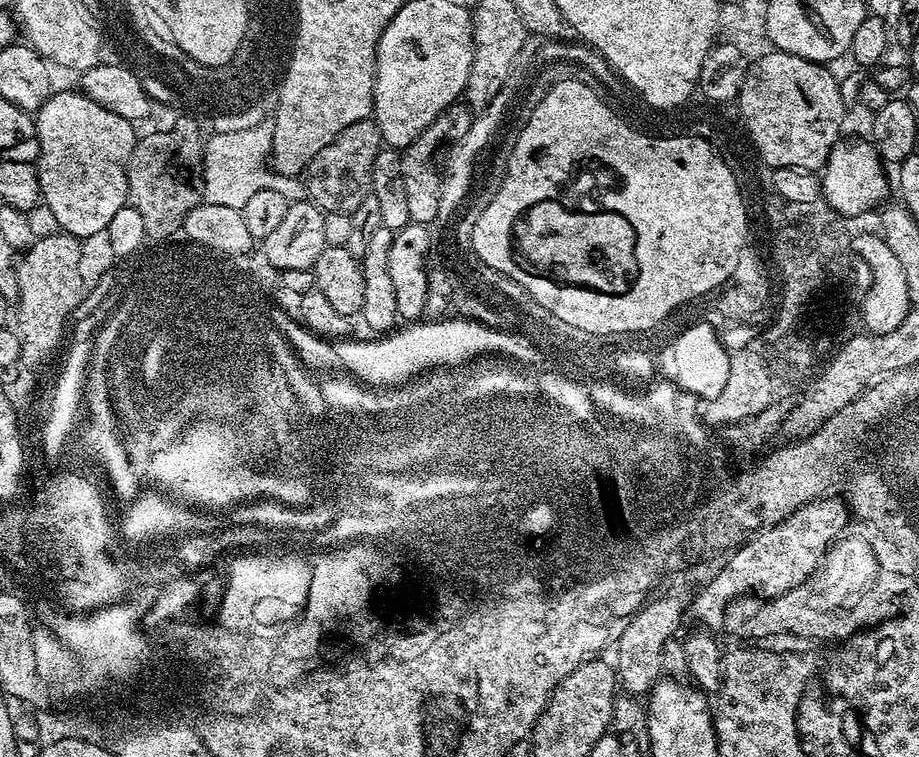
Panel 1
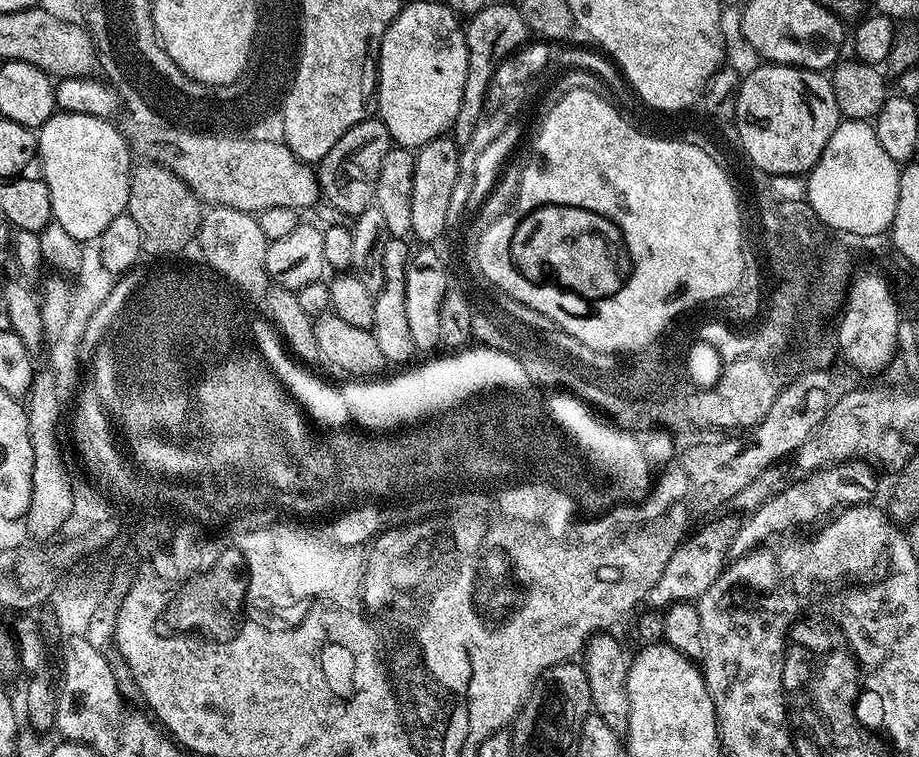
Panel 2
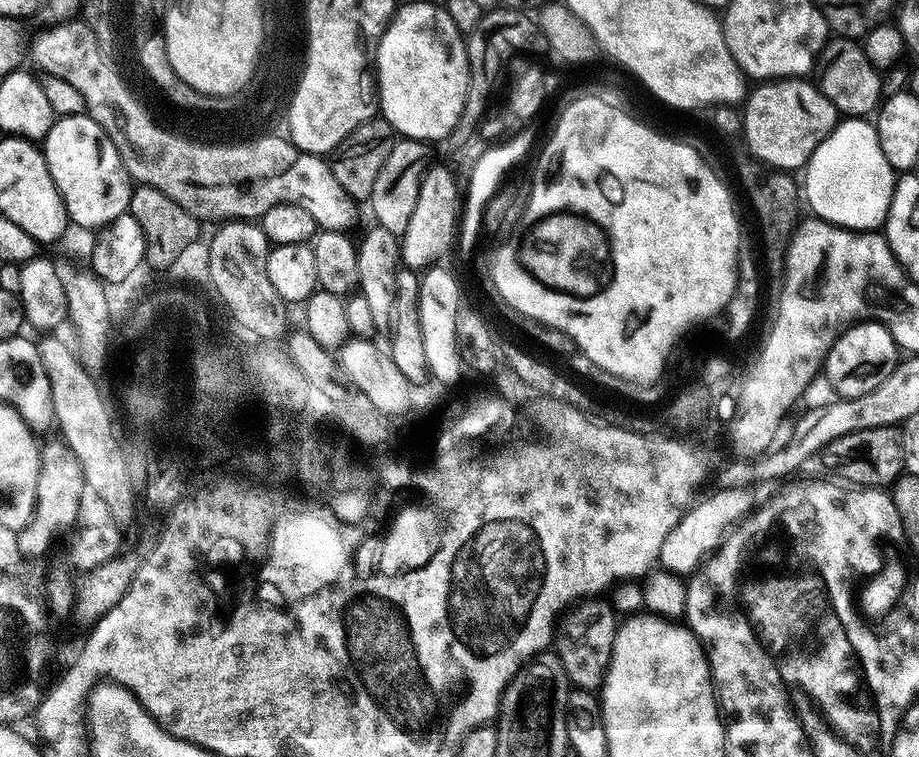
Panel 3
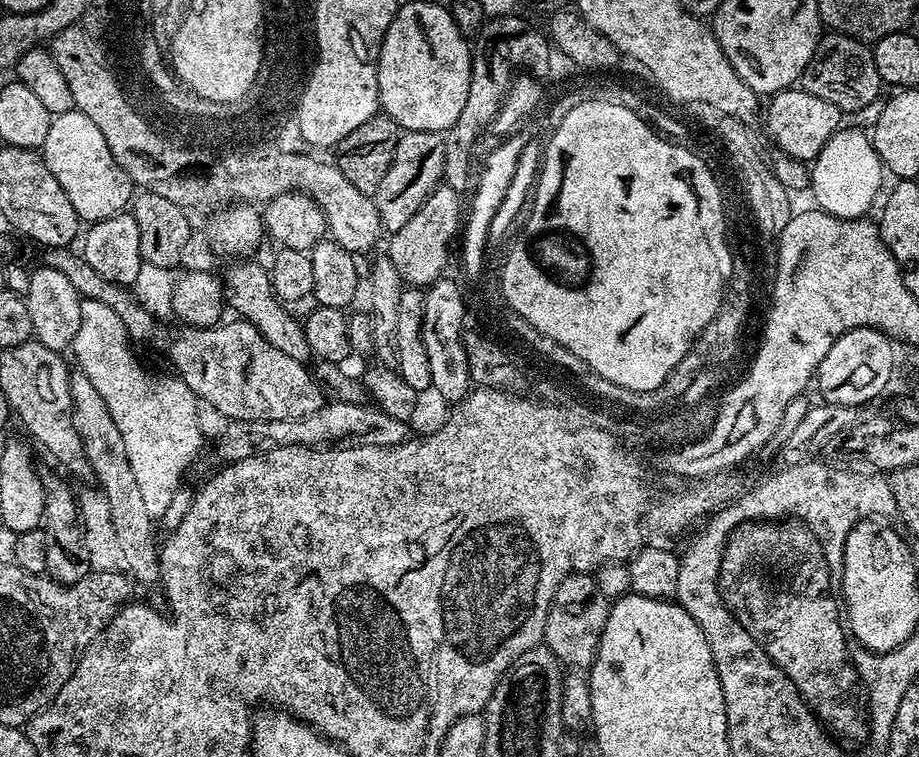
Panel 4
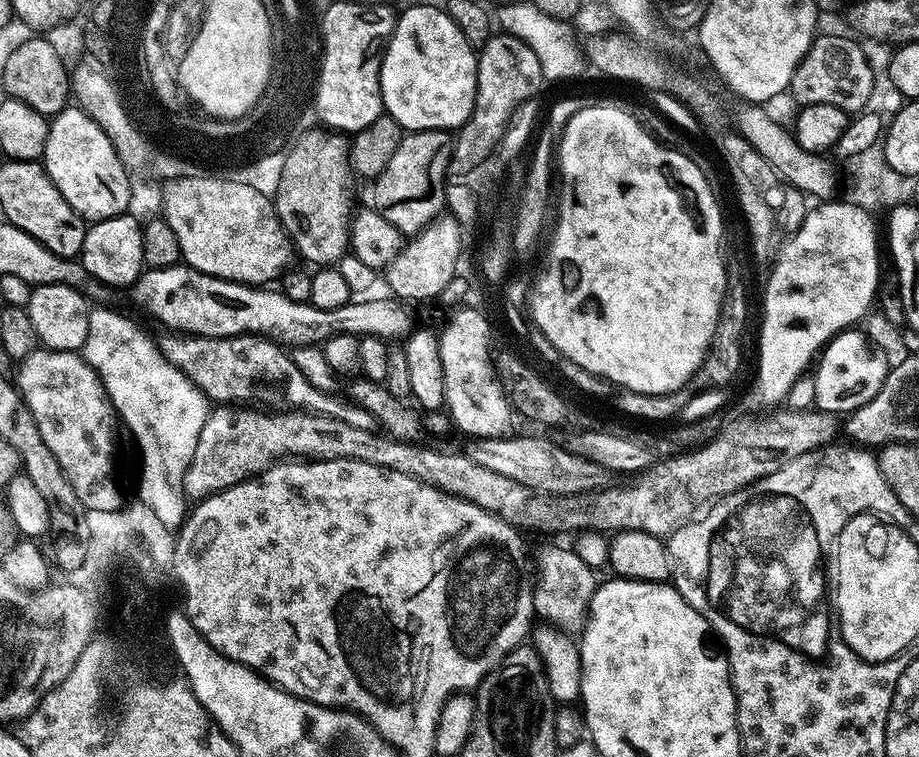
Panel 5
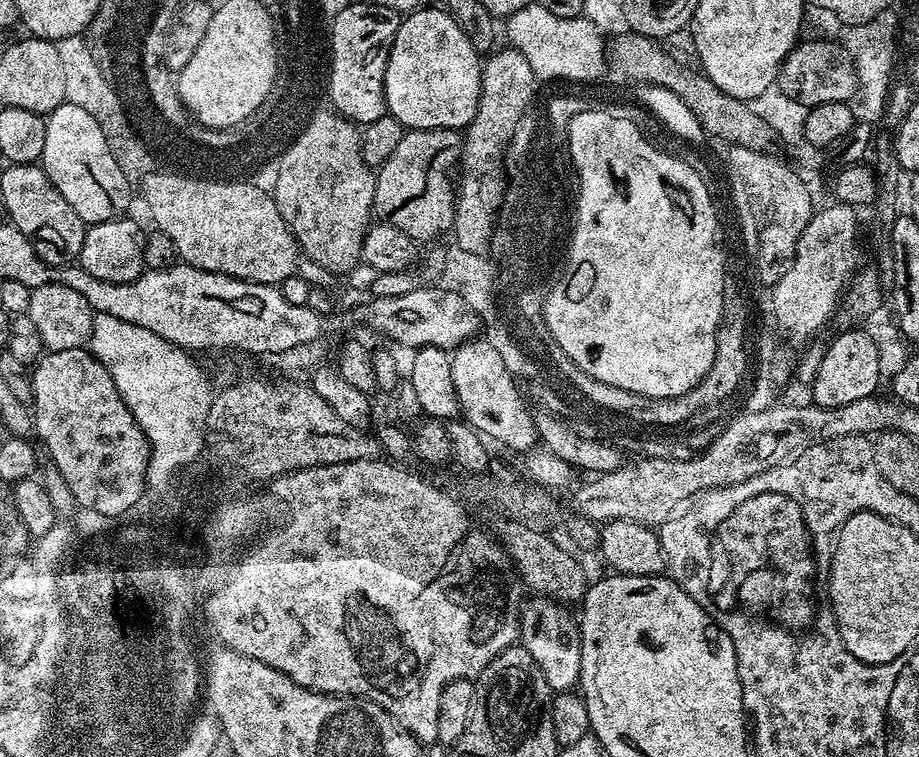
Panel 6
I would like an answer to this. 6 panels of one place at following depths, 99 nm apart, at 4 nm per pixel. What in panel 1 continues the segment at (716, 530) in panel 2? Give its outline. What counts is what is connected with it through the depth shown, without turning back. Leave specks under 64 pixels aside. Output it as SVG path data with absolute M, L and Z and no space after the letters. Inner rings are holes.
M659 599L650 601L622 630L622 638L614 645L616 660L614 667L625 693L636 698L644 698L651 693L652 687L664 676L661 665L660 646L669 633L681 631L680 619L686 615L686 603L681 599Z

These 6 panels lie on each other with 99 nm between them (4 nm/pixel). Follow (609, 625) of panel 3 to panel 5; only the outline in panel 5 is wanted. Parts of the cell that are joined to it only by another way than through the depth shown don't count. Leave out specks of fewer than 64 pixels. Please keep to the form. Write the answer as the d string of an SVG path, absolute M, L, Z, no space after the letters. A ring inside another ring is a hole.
M550 548L538 560L538 583L535 585L536 614L545 625L567 634L580 634L588 626L592 599L598 587L597 573L579 557L576 550Z

